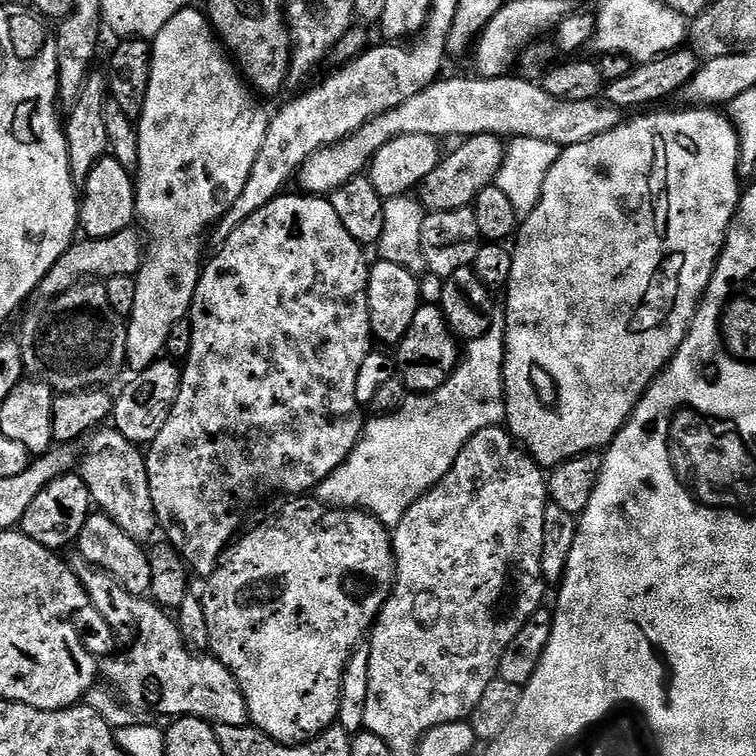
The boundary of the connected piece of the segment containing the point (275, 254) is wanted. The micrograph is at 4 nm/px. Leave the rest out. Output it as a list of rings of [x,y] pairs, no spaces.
[[[281,194],[262,206],[262,210],[250,214],[250,218],[246,218],[246,222],[242,222],[242,226],[238,226],[234,234],[230,234],[230,238],[219,245],[220,253],[208,265],[203,265],[192,299],[192,345],[188,348],[188,365],[184,364],[182,368],[180,393],[168,421],[146,448],[150,498],[153,499],[153,512],[159,531],[165,532],[163,535],[167,542],[173,545],[187,567],[195,575],[197,572],[200,578],[207,578],[216,571],[251,504],[275,492],[281,492],[284,496],[300,496],[303,492],[316,490],[338,466],[342,466],[344,459],[354,450],[366,423],[365,417],[360,417],[360,408],[356,405],[360,371],[368,360],[368,351],[374,345],[368,314],[370,264],[364,261],[365,249],[357,240],[350,238],[350,234],[346,234],[346,226],[342,226],[342,220],[338,214],[334,214],[331,199],[323,195],[288,195]]]

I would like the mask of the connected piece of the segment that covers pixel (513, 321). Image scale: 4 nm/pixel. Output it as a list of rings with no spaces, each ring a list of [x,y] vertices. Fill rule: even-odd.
[[[683,107],[677,112],[652,110],[648,112],[649,116],[636,114],[633,120],[625,119],[608,133],[568,146],[572,152],[568,151],[568,156],[561,153],[558,162],[550,166],[550,174],[546,174],[538,204],[528,216],[523,217],[515,233],[516,248],[511,249],[511,254],[516,260],[516,272],[510,270],[506,287],[508,308],[504,312],[504,415],[508,431],[541,466],[559,466],[576,456],[585,456],[587,452],[607,449],[631,416],[641,396],[667,368],[679,350],[680,343],[686,338],[700,299],[710,286],[710,278],[720,261],[716,248],[722,251],[724,243],[728,241],[724,224],[731,228],[742,195],[739,135],[727,115],[715,107]],[[659,278],[660,303],[651,304],[648,300],[654,294],[651,288]]]

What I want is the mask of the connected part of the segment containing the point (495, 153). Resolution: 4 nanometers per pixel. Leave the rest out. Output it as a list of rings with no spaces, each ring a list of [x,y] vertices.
[[[482,134],[467,137],[459,144],[461,145],[452,154],[447,153],[441,159],[439,166],[428,174],[416,190],[419,203],[429,213],[471,207],[480,192],[495,183],[500,172],[506,151],[501,137]]]

